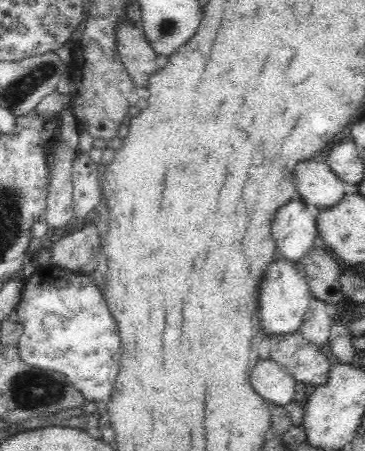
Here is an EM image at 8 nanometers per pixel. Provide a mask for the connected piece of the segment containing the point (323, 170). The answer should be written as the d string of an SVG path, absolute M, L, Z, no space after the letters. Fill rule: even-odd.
M313 159L303 161L294 168L293 184L306 205L328 209L342 201L344 182L325 162Z

